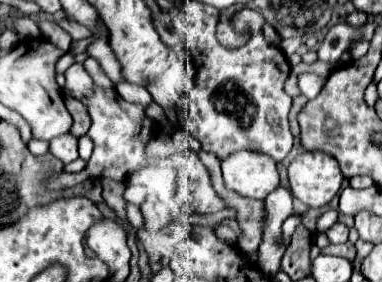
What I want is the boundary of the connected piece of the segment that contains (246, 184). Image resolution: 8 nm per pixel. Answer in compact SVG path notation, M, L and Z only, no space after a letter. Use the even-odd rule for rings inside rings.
M233 152L233 156L221 160L221 170L225 186L249 198L265 200L265 196L279 186L275 160L263 152Z

